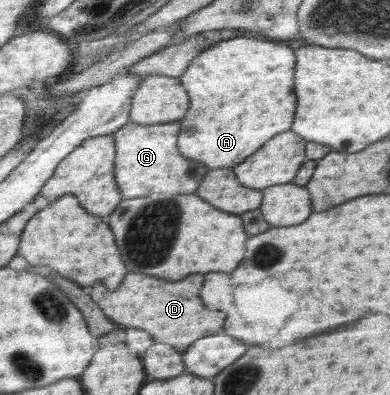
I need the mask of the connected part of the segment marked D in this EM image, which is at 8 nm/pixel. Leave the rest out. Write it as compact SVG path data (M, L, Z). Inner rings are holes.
M130 273L124 277L124 281L116 291L108 291L97 304L104 314L108 315L108 319L117 325L146 330L156 339L155 342L168 343L178 350L178 353L183 354L198 337L204 337L206 333L218 333L226 319L226 313L222 311L204 309L198 297L202 281L204 281L202 273L190 275L174 283L162 281L158 277L144 277L140 273Z

